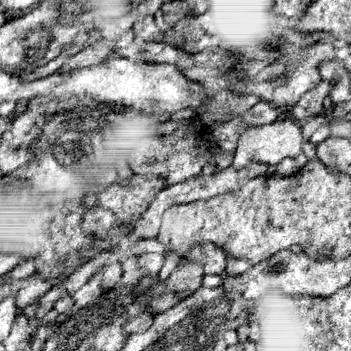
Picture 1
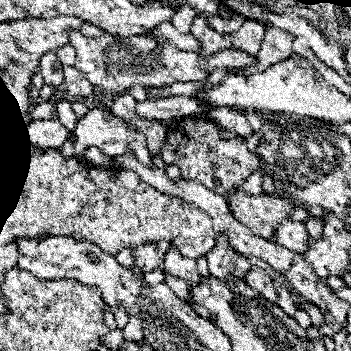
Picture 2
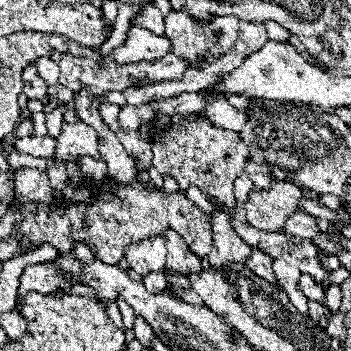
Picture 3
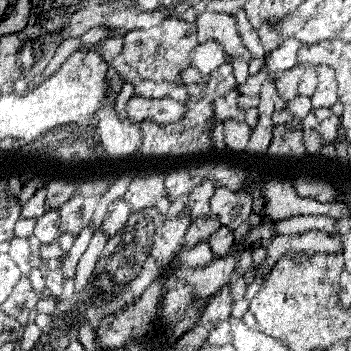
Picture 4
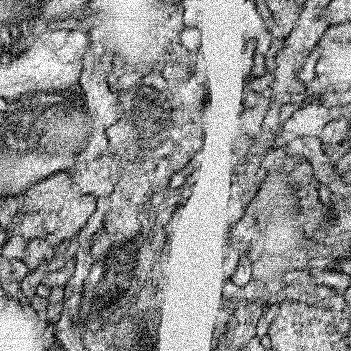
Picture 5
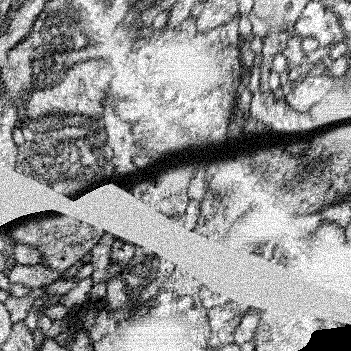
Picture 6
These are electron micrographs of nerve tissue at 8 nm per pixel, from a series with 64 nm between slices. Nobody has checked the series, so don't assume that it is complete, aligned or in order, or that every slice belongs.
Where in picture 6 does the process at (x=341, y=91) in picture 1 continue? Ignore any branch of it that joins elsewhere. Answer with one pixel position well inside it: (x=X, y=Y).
(x=314, y=22)

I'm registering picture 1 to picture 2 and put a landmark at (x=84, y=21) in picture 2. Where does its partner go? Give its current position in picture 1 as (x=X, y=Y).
(x=313, y=34)

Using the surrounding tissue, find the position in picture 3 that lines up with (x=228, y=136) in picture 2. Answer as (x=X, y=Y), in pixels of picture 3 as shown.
(x=216, y=133)

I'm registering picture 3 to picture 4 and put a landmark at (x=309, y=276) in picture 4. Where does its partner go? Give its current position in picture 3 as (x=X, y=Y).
(x=65, y=317)

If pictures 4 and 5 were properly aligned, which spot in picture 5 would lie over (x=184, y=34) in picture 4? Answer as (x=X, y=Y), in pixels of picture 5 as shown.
(x=173, y=13)

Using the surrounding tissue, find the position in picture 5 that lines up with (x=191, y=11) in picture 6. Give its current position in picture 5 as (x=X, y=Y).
(x=180, y=2)

